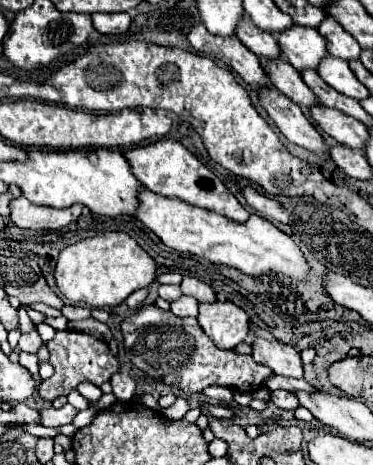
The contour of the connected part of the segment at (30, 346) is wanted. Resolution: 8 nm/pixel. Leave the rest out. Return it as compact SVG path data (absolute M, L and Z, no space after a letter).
M30 330L26 334L20 336L20 342L18 342L20 350L22 352L30 352L30 354L36 354L38 348L42 346L42 340L40 340L40 334L36 330Z

